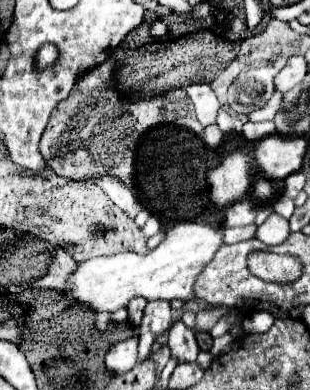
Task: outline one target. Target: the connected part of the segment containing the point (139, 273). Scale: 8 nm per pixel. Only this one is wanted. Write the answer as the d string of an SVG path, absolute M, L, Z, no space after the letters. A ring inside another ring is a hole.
M195 221L177 223L177 225L173 225L167 231L167 235L159 243L159 247L155 247L153 251L149 251L145 255L139 255L139 253L117 253L117 255L111 255L111 257L97 257L97 259L87 259L87 261L79 263L77 271L71 275L71 279L61 289L61 295L63 295L63 299L67 303L89 307L95 313L99 313L99 311L117 311L117 309L125 307L127 301L137 297L137 295L141 295L141 297L145 297L149 301L153 301L153 299L167 299L167 301L185 299L185 301L195 301L203 309L209 309L211 305L207 305L205 301L201 301L195 295L193 285L195 285L197 275L215 257L215 253L219 251L221 245L223 245L223 229L215 229L211 225L195 223Z

